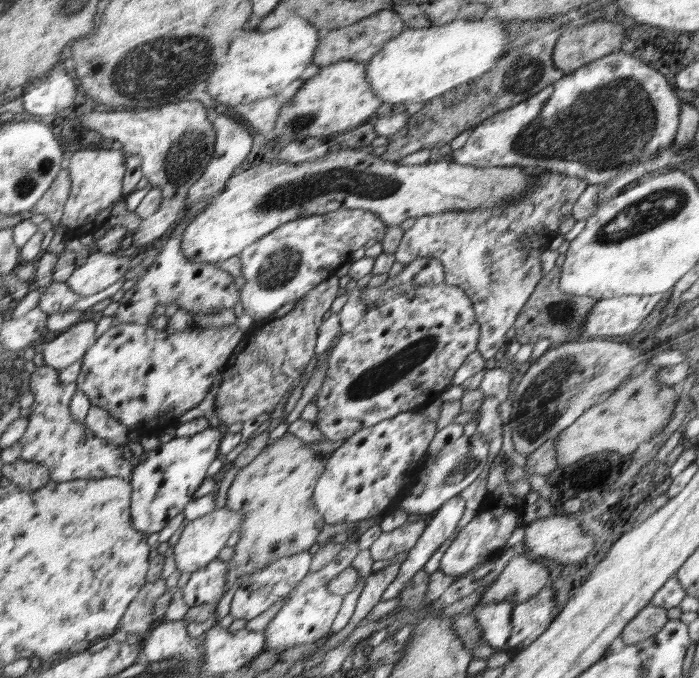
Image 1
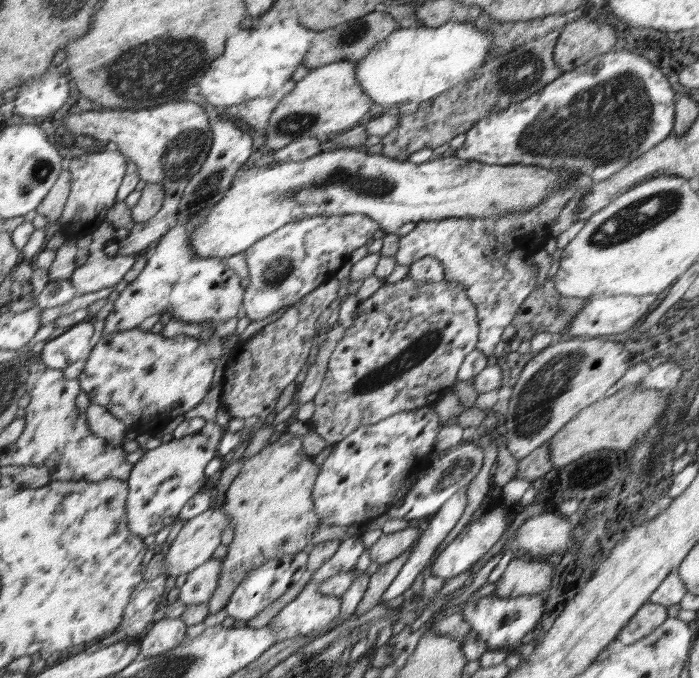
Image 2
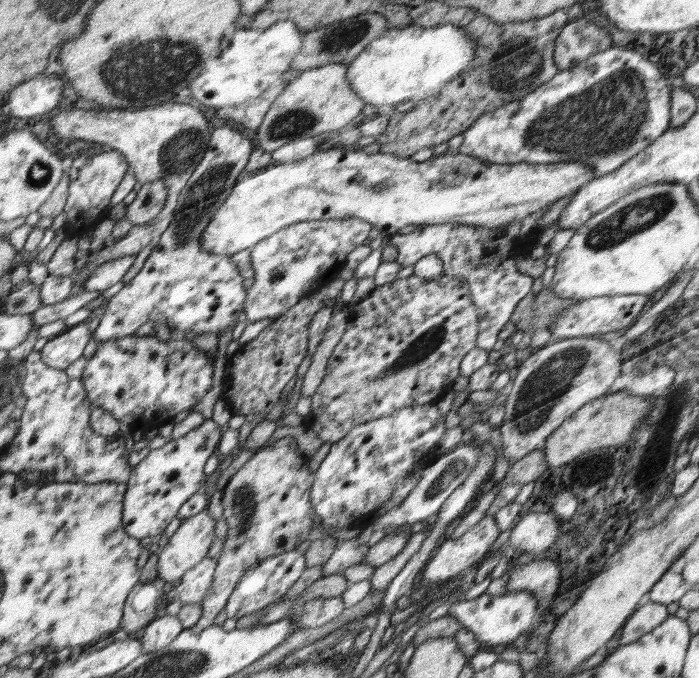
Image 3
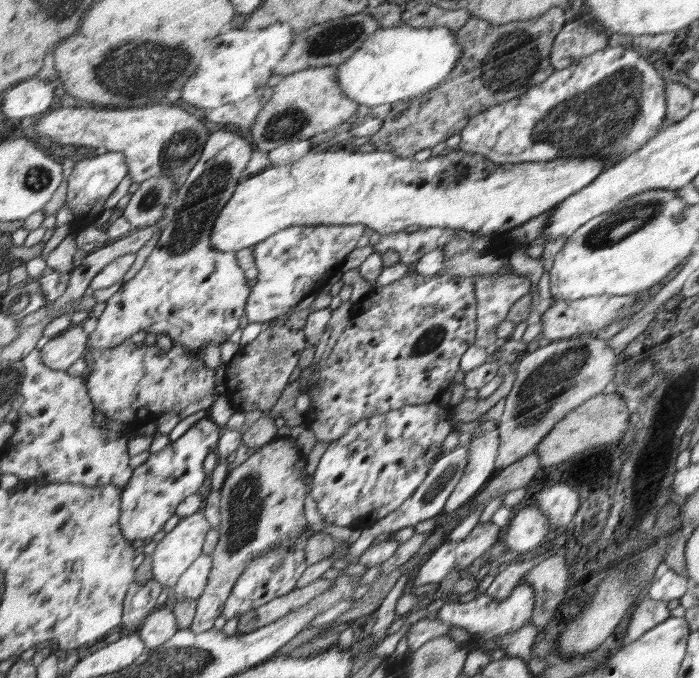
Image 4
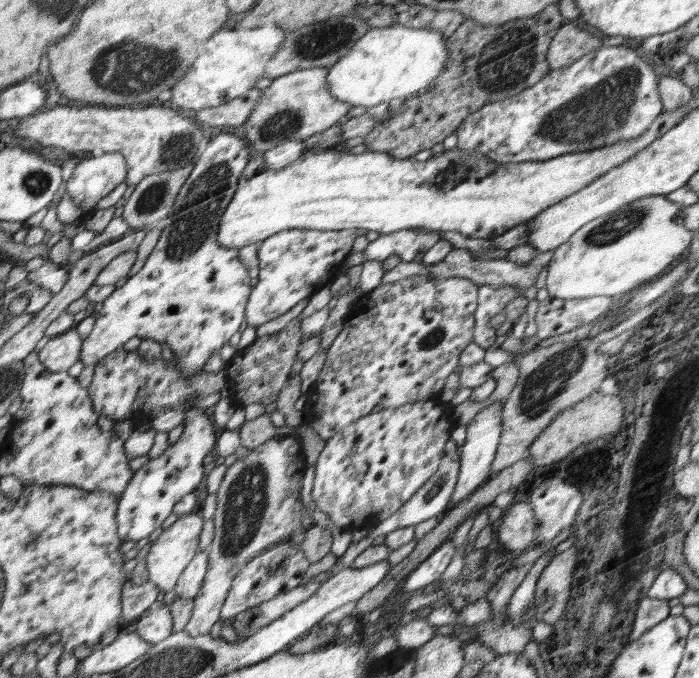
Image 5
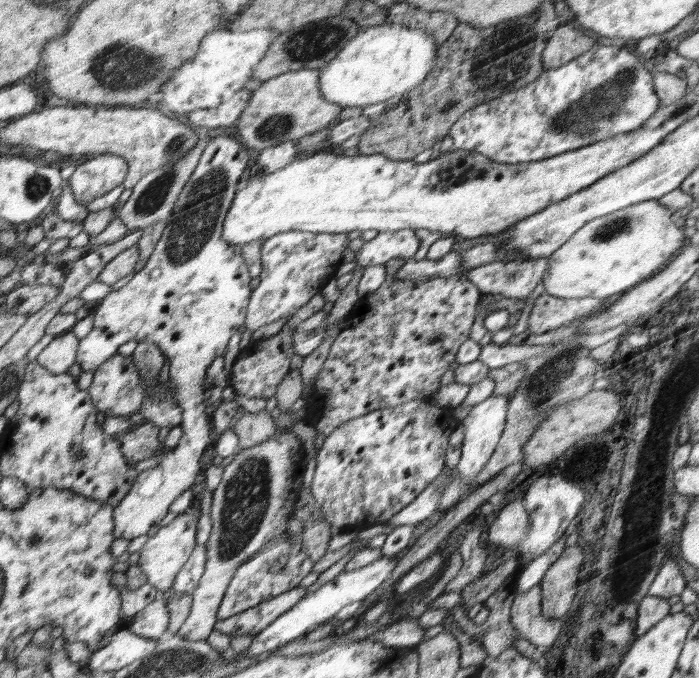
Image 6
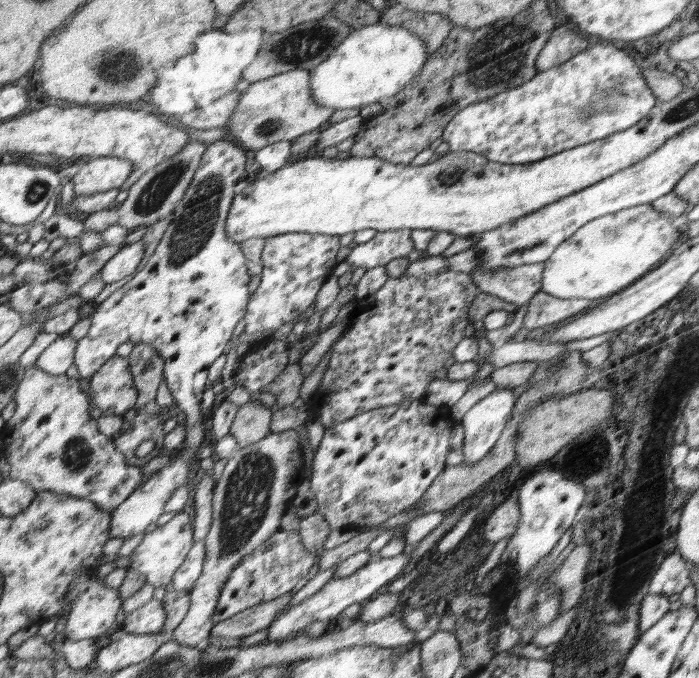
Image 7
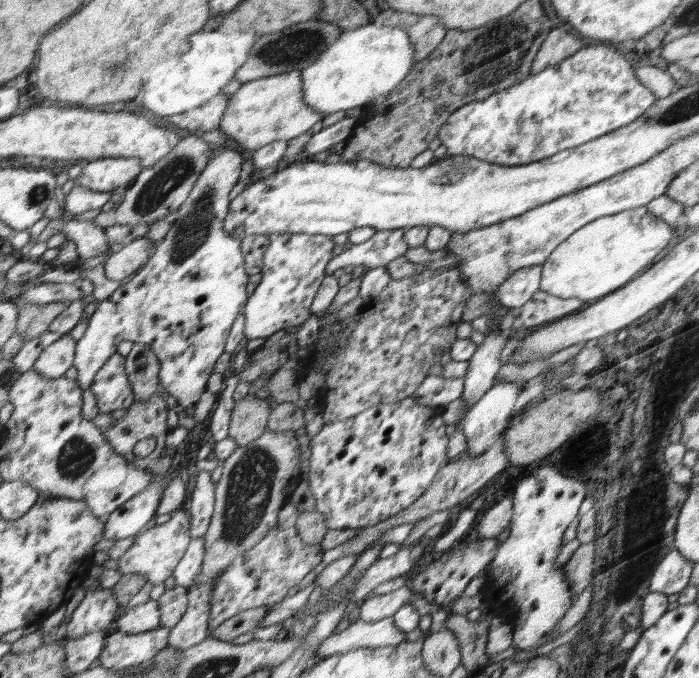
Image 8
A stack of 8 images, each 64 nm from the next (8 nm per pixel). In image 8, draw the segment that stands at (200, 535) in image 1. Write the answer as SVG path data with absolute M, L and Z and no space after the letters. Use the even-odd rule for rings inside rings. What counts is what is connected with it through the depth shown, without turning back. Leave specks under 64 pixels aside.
M178 510L164 524L155 525L151 529L142 531L142 534L138 534L135 543L117 558L117 570L122 574L134 574L136 572L146 575L147 582L153 585L164 583L173 576L176 565L186 554L191 540L191 514Z

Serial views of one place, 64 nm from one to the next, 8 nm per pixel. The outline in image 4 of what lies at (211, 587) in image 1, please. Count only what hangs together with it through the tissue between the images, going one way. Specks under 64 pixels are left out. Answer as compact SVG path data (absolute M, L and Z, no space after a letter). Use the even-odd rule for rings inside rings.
M200 553L200 556L188 566L186 572L180 576L178 584L174 587L177 602L198 600L202 596L212 568L211 560L211 555Z

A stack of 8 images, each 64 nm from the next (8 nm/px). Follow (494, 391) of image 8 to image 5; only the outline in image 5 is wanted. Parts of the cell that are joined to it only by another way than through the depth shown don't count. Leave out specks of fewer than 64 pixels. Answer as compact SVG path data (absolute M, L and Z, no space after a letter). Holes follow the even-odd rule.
M500 401L494 402L485 406L485 409L482 409L481 412L466 425L466 439L464 444L460 447L459 475L447 510L450 510L455 504L462 502L465 498L468 498L470 493L473 493L486 482L486 475L489 473L501 437L503 425L502 413L503 404L501 404Z

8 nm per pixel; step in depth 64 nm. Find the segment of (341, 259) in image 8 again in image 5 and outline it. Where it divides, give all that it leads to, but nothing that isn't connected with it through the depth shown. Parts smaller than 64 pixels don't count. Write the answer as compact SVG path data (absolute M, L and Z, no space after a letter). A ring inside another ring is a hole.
M420 228L404 229L395 233L382 234L374 242L370 242L364 250L364 262L380 261L383 263L389 256L396 255L404 262L412 262L416 255L427 253L439 242L440 230L429 230L422 233Z

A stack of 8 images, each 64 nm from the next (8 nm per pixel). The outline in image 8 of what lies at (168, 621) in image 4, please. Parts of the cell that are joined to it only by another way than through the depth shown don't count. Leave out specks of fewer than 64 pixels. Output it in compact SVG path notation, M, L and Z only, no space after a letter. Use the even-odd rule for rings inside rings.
M148 600L141 606L124 610L121 618L116 620L114 631L122 634L140 634L161 627L163 614L159 602Z

